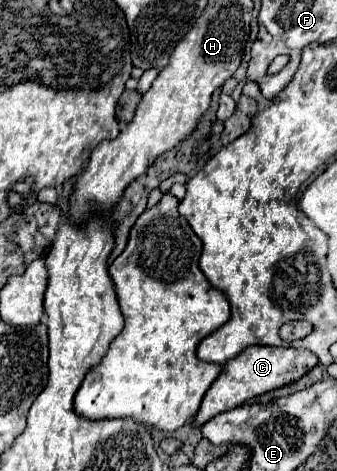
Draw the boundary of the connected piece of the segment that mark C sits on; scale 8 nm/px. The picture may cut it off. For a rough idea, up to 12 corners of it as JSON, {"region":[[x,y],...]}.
{"region":[[252,345],[222,367],[194,425],[290,385],[304,349]]}

